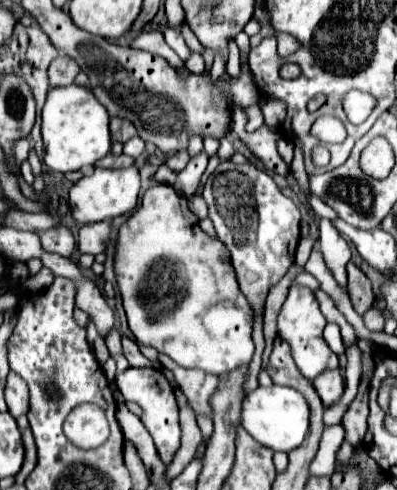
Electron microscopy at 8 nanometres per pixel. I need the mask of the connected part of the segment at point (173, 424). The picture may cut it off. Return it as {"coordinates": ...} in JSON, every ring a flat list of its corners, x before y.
{"coordinates":[[127,369,117,375,115,383,117,383,117,389,121,391,121,395,125,397,125,401,133,401,143,409,141,421,143,421,145,429,151,433,161,461,167,465,173,459,173,455,177,453,179,441,181,441,179,409,177,409,173,387,165,379,165,375,157,369]]}

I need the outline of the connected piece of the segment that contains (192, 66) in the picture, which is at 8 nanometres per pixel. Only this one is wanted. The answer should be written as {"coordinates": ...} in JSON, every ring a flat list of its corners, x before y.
{"coordinates":[[193,53,185,65,195,75,203,75,205,73,205,61,203,61,203,57,199,53]]}

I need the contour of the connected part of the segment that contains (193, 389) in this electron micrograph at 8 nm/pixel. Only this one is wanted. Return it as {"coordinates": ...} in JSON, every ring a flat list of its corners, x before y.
{"coordinates":[[159,355,159,363,173,371,177,385,185,393,195,415,213,417,211,397,217,391,221,379,217,375,209,375,209,373,199,371,199,369,185,369,185,367,177,365,173,359,169,359,167,355]]}

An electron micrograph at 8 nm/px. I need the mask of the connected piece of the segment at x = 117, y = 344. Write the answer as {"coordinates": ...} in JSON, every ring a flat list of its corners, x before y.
{"coordinates":[[115,327,105,335,105,343,107,343,107,347,109,347,109,351,113,355,121,353,121,335,119,335,119,331]]}

